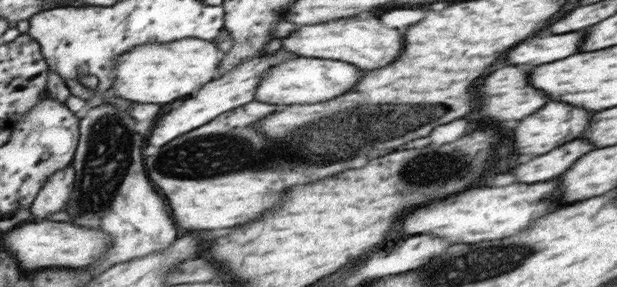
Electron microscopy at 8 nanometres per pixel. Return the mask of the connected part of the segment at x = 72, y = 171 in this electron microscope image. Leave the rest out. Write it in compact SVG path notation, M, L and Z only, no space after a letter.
M74 166L58 172L56 176L50 178L50 184L40 191L36 202L34 203L34 214L38 220L46 220L46 216L54 212L62 212L74 192L74 184L78 180L78 172Z

